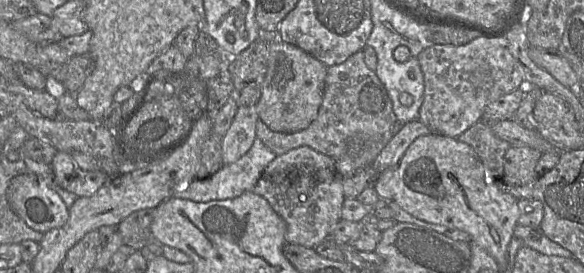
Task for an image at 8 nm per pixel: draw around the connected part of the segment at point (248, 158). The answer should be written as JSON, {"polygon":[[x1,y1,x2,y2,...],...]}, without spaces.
{"polygon":[[256,137,252,147,236,162,223,165,216,173,206,179,193,179,188,189,176,191,173,197,205,203,213,200,225,200,240,196,246,191,253,191,265,167,276,158,276,154]]}

